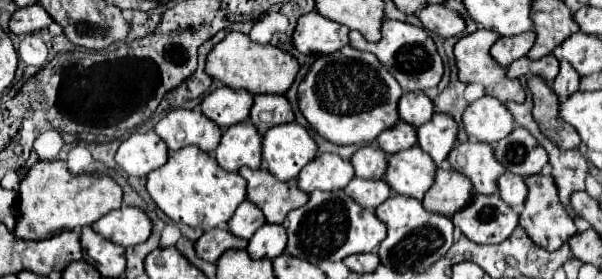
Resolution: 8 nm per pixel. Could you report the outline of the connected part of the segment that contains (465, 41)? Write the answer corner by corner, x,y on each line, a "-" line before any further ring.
476,30
474,34
462,36
456,42
454,58
456,58
456,66
458,66
458,80
464,84
482,84
486,88
488,96
494,96
504,104
506,102
524,102
526,94
524,94
524,88
520,86
520,82
506,78
506,70
502,66
498,66
488,52
496,40
498,40
498,34
494,34
492,30

